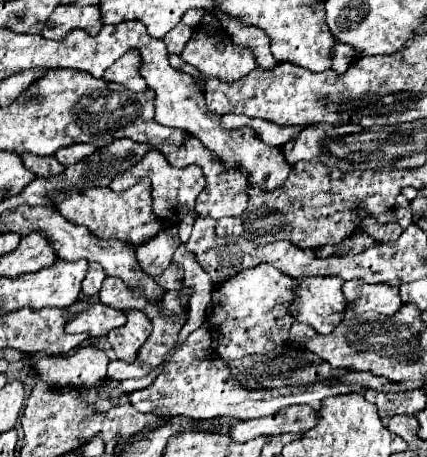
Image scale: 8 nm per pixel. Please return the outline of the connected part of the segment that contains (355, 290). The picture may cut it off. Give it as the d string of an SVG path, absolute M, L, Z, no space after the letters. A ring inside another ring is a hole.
M345 281L343 293L349 301L347 319L351 319L355 315L361 315L365 311L377 311L381 315L391 317L401 307L399 289L391 287L391 285L385 285L385 283L369 285L365 281Z

